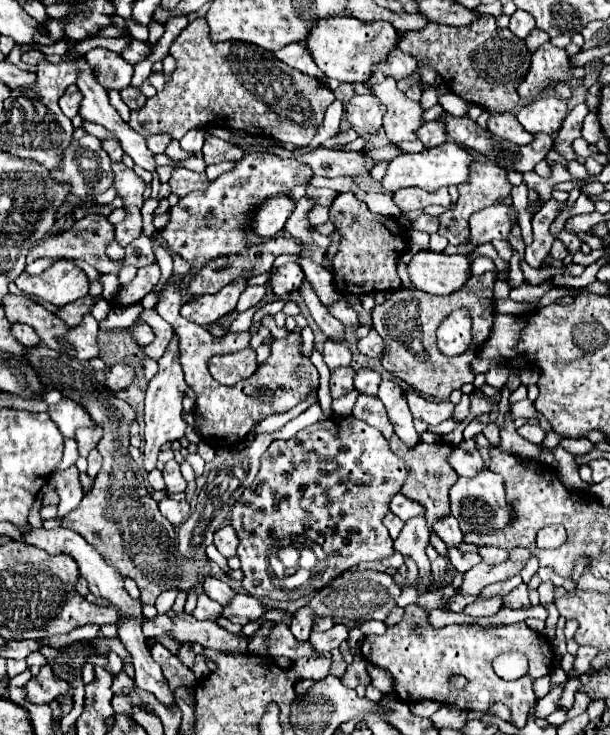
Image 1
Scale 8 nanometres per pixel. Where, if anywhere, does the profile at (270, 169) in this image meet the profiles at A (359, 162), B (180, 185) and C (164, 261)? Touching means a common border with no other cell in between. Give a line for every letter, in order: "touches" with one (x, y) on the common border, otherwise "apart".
A: touches (307, 165)
B: touches (195, 190)
C: touches (164, 246)

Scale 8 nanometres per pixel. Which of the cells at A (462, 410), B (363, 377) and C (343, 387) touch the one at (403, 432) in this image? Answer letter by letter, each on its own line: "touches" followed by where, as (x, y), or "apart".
A: apart
B: touches (378, 386)
C: apart

